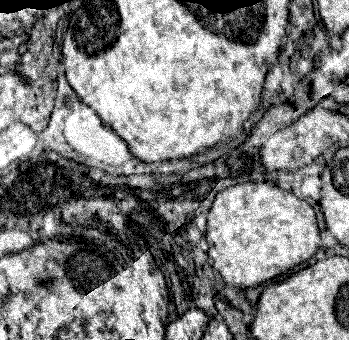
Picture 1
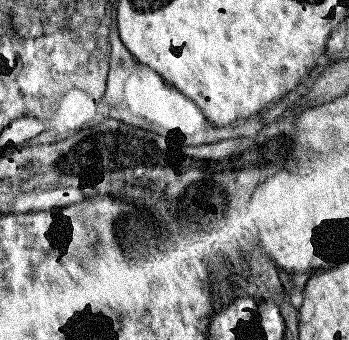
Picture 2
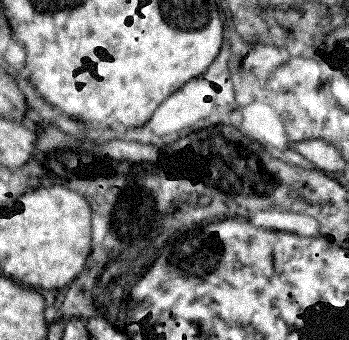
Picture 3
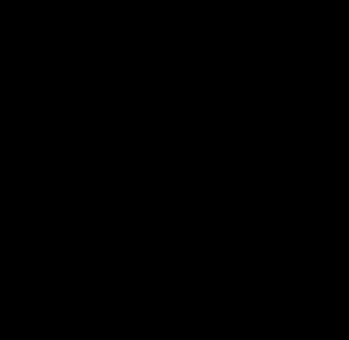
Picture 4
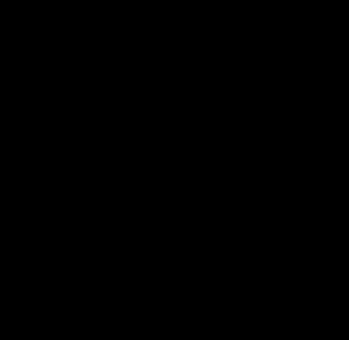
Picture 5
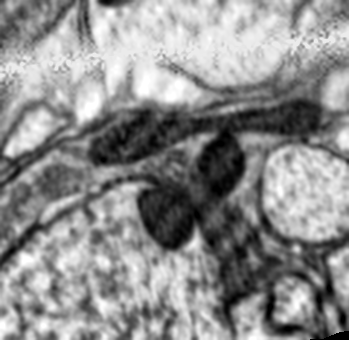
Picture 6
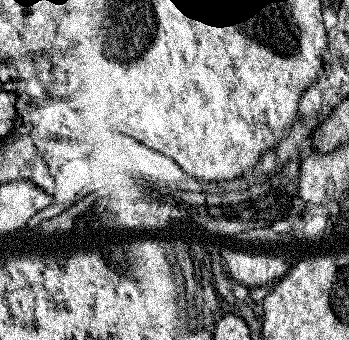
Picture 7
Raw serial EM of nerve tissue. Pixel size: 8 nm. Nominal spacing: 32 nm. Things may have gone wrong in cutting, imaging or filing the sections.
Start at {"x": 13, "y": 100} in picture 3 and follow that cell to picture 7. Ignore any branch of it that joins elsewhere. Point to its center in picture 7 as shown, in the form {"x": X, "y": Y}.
{"x": 348, "y": 117}

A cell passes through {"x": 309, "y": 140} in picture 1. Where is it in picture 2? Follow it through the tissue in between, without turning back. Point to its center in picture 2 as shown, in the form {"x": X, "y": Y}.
{"x": 320, "y": 128}

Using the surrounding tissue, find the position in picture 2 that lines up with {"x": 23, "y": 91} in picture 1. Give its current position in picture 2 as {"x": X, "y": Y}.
{"x": 75, "y": 54}

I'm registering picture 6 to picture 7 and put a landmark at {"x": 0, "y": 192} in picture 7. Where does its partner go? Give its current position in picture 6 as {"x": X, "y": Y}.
{"x": 22, "y": 114}

